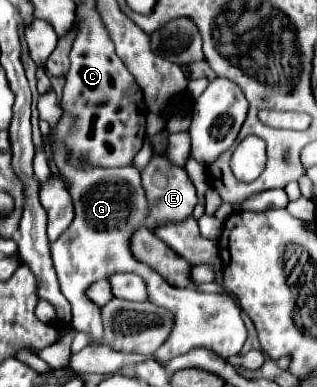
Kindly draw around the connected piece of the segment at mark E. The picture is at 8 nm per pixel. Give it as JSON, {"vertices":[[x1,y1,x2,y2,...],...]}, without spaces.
{"vertices":[[157,155,149,161,149,165,141,171,141,185,145,189,145,197,149,201,149,217,145,219,145,227,151,229,157,225,157,221,185,221,185,217,191,217,195,205,197,205,197,195,191,179,187,177,187,171,181,167,173,167,165,155]]}

